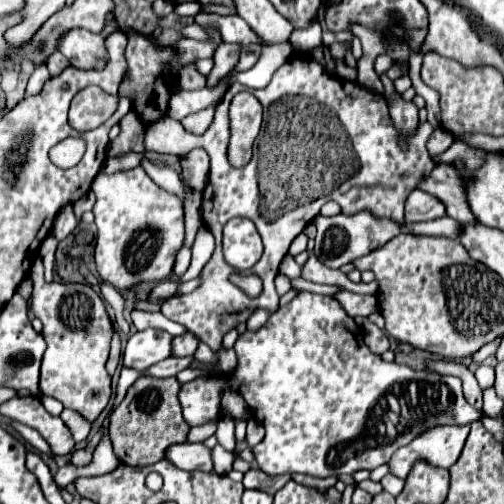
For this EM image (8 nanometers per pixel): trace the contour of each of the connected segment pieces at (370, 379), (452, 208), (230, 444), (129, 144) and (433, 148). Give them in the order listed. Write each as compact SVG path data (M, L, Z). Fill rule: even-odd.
M309 292L297 294L289 304L281 306L275 314L271 314L259 332L245 332L246 330L245 324L237 328L241 336L235 342L235 352L239 358L235 374L207 376L187 382L181 388L179 400L187 424L195 426L217 420L221 416L219 406L223 388L237 390L245 398L255 420L265 428L263 442L251 448L251 452L255 466L269 476L299 472L327 478L337 474L355 474L363 468L373 470L389 462L391 454L397 448L409 444L417 434L421 434L421 430L427 430L429 426L459 426L483 418L483 414L467 404L467 400L463 398L461 380L457 376L441 376L427 370L417 372L397 362L383 362L377 354L373 354L363 340L363 330L355 324L353 318L345 314L341 304L337 304L337 300L333 300L331 296ZM395 390L399 390L399 432L389 432L387 402Z
M449 164L435 166L429 174L421 178L417 188L435 196L439 202L443 202L447 216L451 216L453 220L477 222L477 218L469 214L469 206L465 206L465 192L461 192L459 178L457 174L453 174L453 166Z
M221 418L217 423L215 436L221 446L225 446L229 452L235 448L235 426L231 418Z
M131 110L121 120L121 134L107 146L107 154L113 158L113 156L125 156L129 152L143 152L145 150L143 138L145 138L145 124L139 118L139 114Z
M437 128L427 142L427 149L431 155L437 155L446 151L454 142L451 133L442 128Z

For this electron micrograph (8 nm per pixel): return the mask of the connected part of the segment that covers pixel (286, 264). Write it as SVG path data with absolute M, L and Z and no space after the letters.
M289 253L283 258L279 266L279 272L285 274L289 279L300 277L301 267L296 263Z

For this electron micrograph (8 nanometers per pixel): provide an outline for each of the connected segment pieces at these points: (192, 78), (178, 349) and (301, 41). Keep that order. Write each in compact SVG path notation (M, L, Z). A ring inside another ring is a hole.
M185 66L185 68L181 68L181 72L179 72L177 88L187 88L187 90L205 88L205 76L199 74L199 72L195 70L195 66Z
M185 332L173 340L173 356L189 356L195 354L199 346L199 338L191 332Z
M312 24L306 29L294 29L290 36L290 44L295 52L303 54L322 44L322 28L320 24Z

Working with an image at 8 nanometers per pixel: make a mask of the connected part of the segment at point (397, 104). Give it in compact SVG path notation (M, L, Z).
M391 94L387 98L389 102L389 110L391 110L391 118L395 122L395 126L403 132L403 134L409 134L409 130L415 130L417 124L419 124L419 118L417 118L417 106L409 100L403 100L401 94Z

